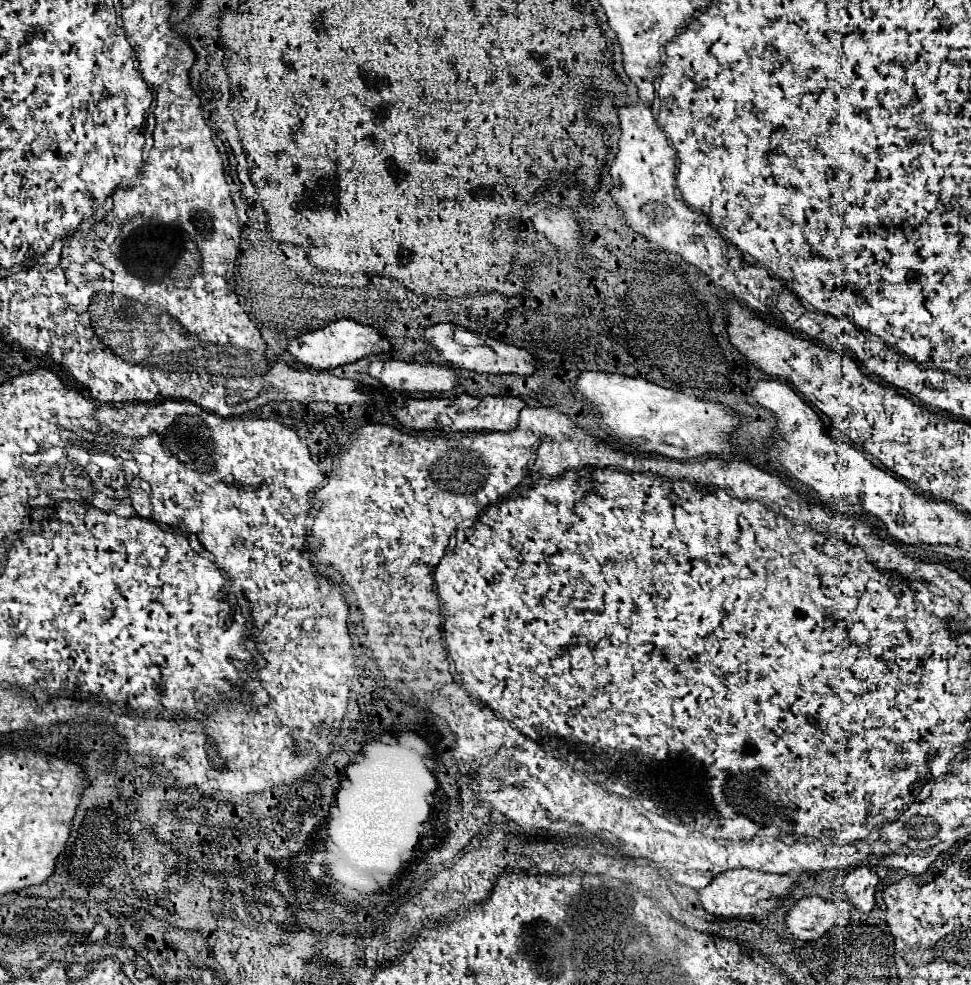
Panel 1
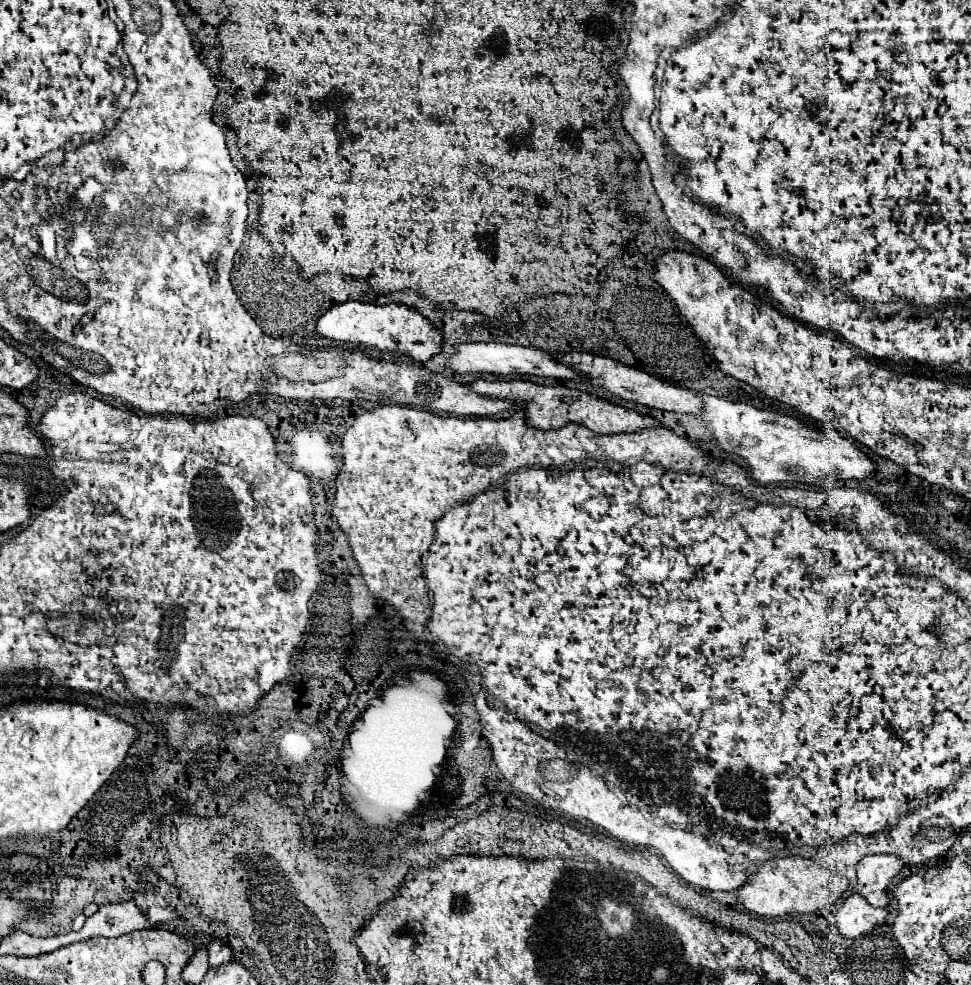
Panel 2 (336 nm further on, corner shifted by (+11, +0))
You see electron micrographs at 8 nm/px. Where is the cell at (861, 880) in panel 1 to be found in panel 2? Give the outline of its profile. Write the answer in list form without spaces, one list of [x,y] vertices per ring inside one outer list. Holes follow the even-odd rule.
[[[866,856],[858,862],[858,892],[872,906],[888,906],[888,884],[906,864],[898,856]]]

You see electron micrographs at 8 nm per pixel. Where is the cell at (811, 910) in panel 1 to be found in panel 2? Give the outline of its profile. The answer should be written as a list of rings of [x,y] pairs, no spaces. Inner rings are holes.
[[[852,894],[834,914],[838,922],[838,930],[846,938],[856,938],[862,934],[870,934],[878,926],[888,922],[888,908],[874,908],[860,894]]]

